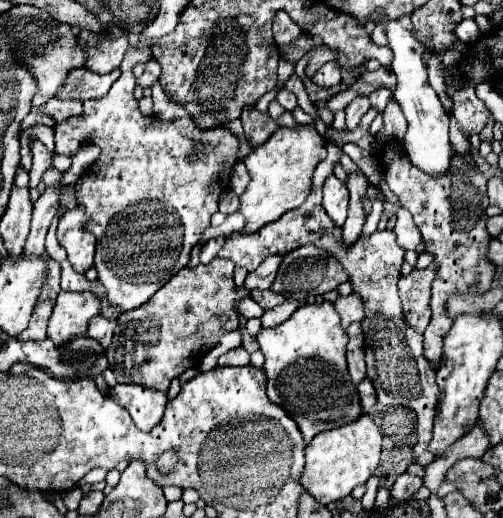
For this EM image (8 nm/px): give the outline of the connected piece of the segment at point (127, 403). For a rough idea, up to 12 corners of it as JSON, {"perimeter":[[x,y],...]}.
{"perimeter":[[116,385],[110,397],[132,415],[140,431],[162,421],[164,391]]}

